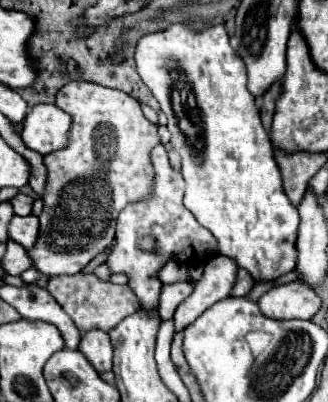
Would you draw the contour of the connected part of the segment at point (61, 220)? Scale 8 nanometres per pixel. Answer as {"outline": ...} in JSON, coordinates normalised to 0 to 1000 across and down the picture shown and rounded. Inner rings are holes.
{"outline":[[[216,201],[174,231],[168,261],[216,286],[223,311],[210,326],[204,371],[149,381],[137,391],[149,445],[137,460],[137,485],[125,490],[131,525],[119,535],[119,585],[113,604],[82,624],[88,644],[101,644],[101,664],[143,694],[241,679],[345,600],[363,525],[393,500],[442,495],[460,475],[466,415],[454,381],[473,361],[485,361],[479,311],[454,306],[430,276],[430,261],[375,226],[265,201]]]}

